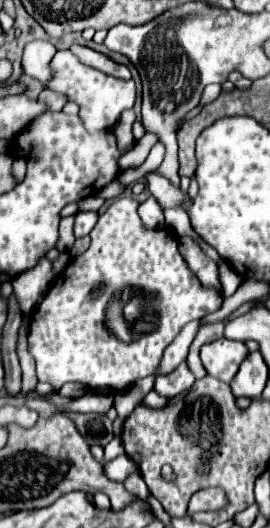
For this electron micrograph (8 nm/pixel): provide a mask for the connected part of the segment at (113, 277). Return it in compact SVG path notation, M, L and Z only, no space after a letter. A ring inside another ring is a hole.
M134 198L112 202L90 232L90 248L70 260L34 310L28 344L30 354L36 358L40 382L48 382L54 388L62 388L66 382L80 382L92 390L124 390L156 372L164 348L184 324L200 320L222 306L218 290L202 286L186 268L186 260L178 252L176 234L146 230L136 208L138 200ZM124 288L132 290L132 298L122 310L130 342L112 334L106 320L112 294Z

